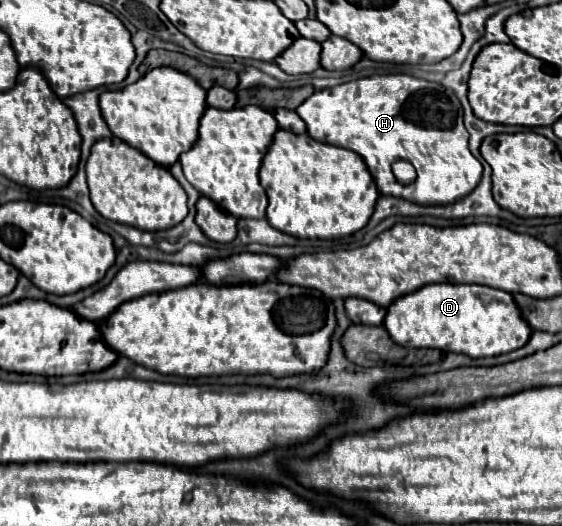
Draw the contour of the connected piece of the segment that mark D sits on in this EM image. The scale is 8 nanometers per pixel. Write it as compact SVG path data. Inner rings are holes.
M434 283L398 297L388 309L384 327L394 343L402 347L430 347L464 353L468 357L490 357L520 349L532 329L520 317L510 293L484 285Z

